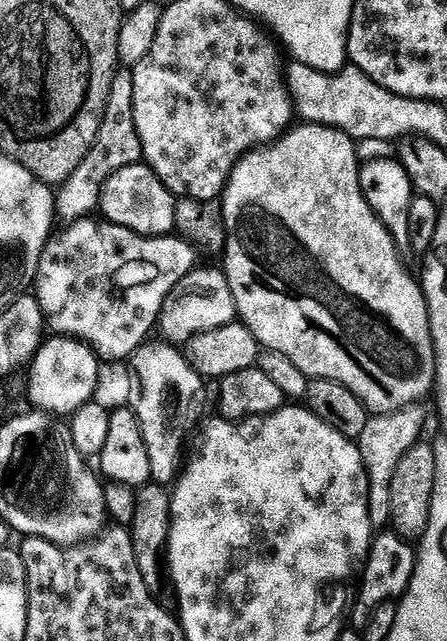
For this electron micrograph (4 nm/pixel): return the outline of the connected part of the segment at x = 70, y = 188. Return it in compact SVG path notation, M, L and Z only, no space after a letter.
M128 70L128 108L120 108L120 100L116 100L116 104L107 100L107 108L104 111L94 146L87 152L86 158L79 164L79 168L71 175L71 178L64 181L57 191L57 213L61 217L68 216L67 218L72 220L91 215L99 207L101 190L110 174L121 169L122 166L139 163L143 155L144 148L141 146L141 138L136 132L134 122L133 74Z

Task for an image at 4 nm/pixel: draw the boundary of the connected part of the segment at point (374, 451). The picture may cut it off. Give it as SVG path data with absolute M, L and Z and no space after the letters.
M413 406L397 412L385 412L373 415L366 422L358 438L360 457L364 463L364 475L368 482L368 517L373 529L384 530L389 527L391 516L391 482L398 470L398 464L411 448L424 436L423 407Z

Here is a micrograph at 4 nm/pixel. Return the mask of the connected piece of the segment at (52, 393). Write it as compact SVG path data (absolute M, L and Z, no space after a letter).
M59 334L51 338L45 339L36 355L32 357L32 373L28 376L28 396L32 399L33 409L51 414L53 417L68 418L81 410L78 402L82 402L84 396L84 404L93 401L101 361L92 345L84 343L83 340Z

